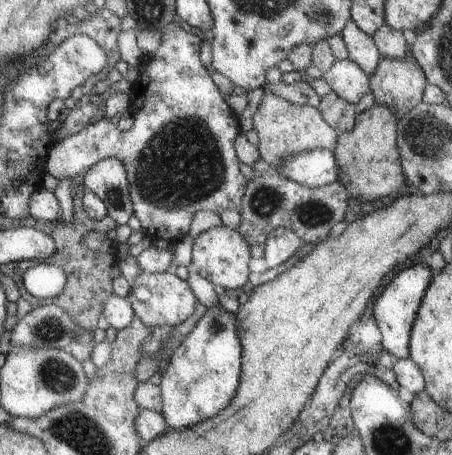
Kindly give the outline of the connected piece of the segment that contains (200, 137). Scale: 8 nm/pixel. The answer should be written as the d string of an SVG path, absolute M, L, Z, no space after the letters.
M175 21L170 22L162 30L162 41L159 48L151 55L147 57L148 62L145 65L145 71L138 74L137 79L131 83L128 96L130 97L129 106L133 111L134 123L129 130L120 131L117 125L113 125L109 119L99 119L92 125L87 125L81 132L74 134L73 136L60 140L57 144L53 144L49 149L46 158L46 172L57 178L72 179L76 174L79 174L84 168L91 168L94 164L97 164L100 160L116 158L123 162L127 178L130 184L130 197L134 206L134 214L140 220L142 224L142 232L145 236L151 239L163 238L168 240L171 244L176 244L189 232L189 226L191 226L191 220L195 212L199 210L209 210L209 212L215 212L220 215L226 210L237 211L240 214L240 208L245 196L246 186L248 180L246 176L239 169L239 159L236 155L234 147L236 136L240 133L238 115L227 105L224 94L221 93L213 79L209 75L208 69L205 68L203 62L199 59L200 44L203 42L201 33L189 29L187 26L178 26Z

